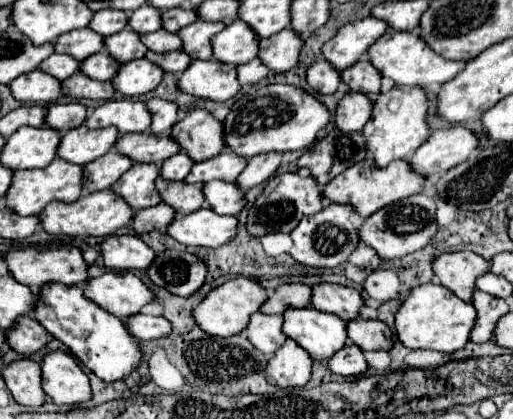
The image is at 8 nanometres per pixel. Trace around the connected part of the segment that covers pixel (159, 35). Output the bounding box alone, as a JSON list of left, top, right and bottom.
[142,29,182,53]

